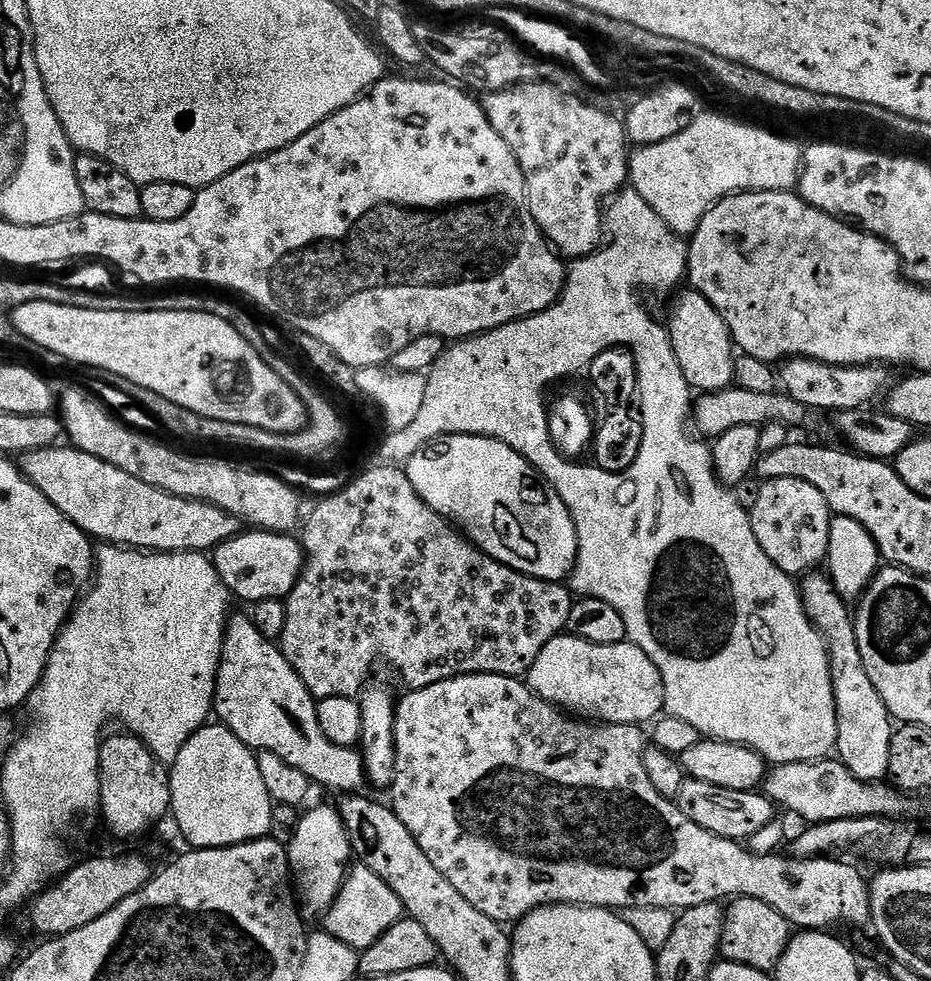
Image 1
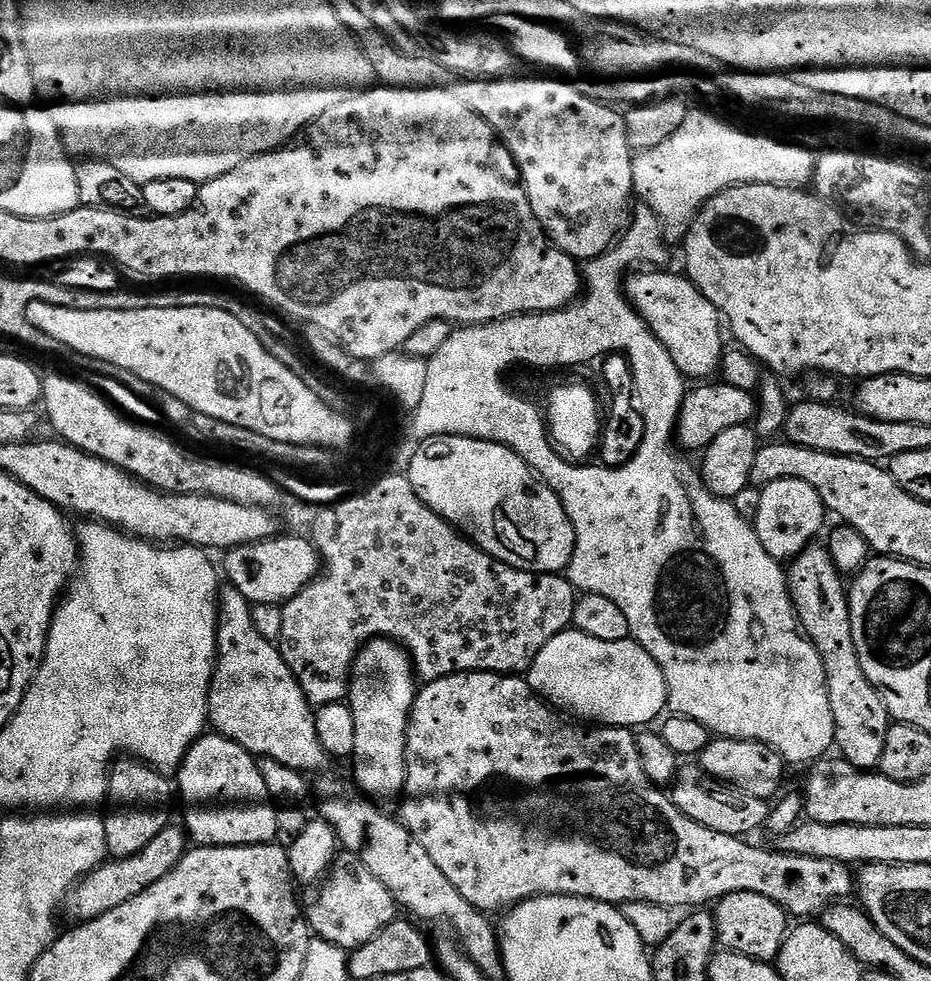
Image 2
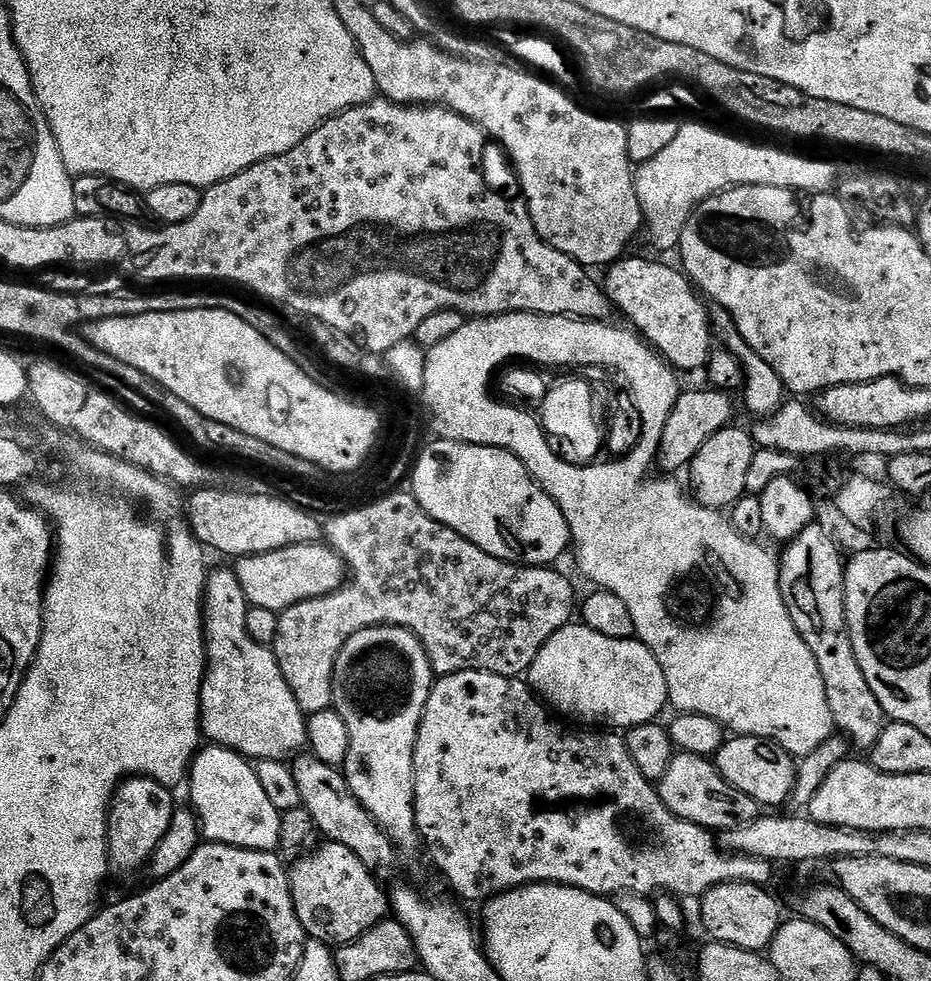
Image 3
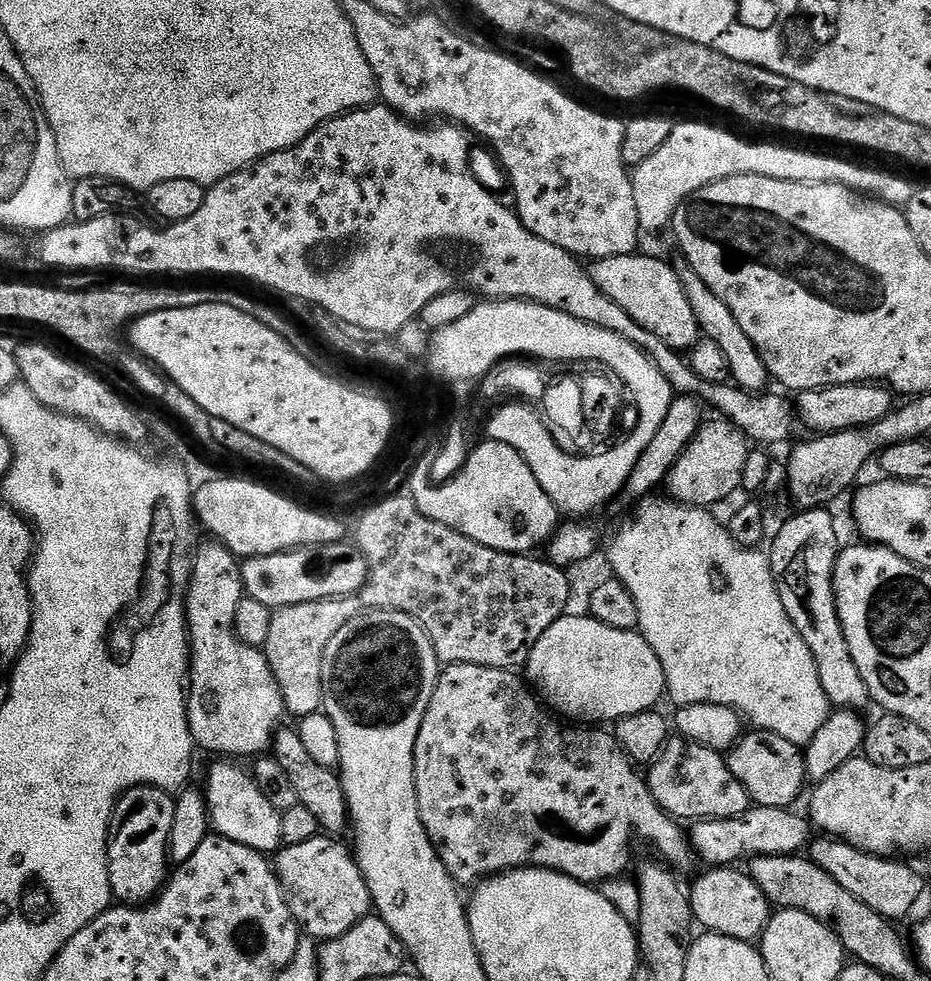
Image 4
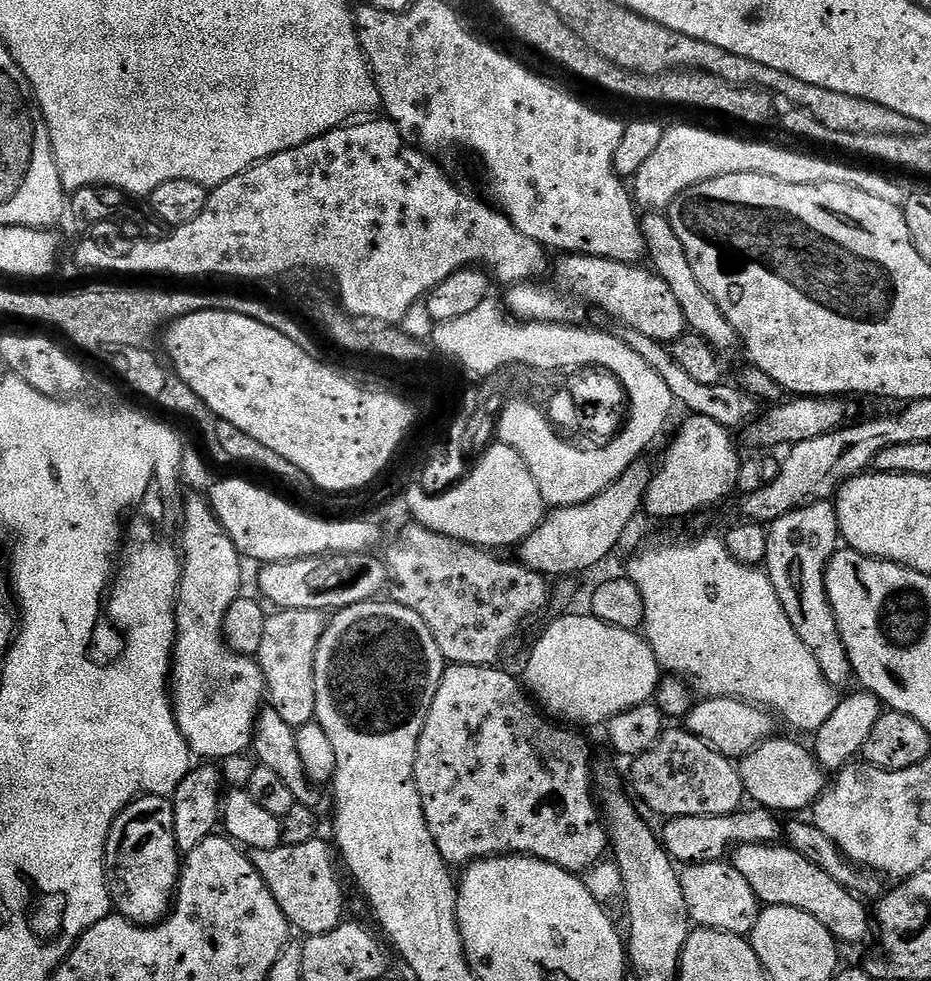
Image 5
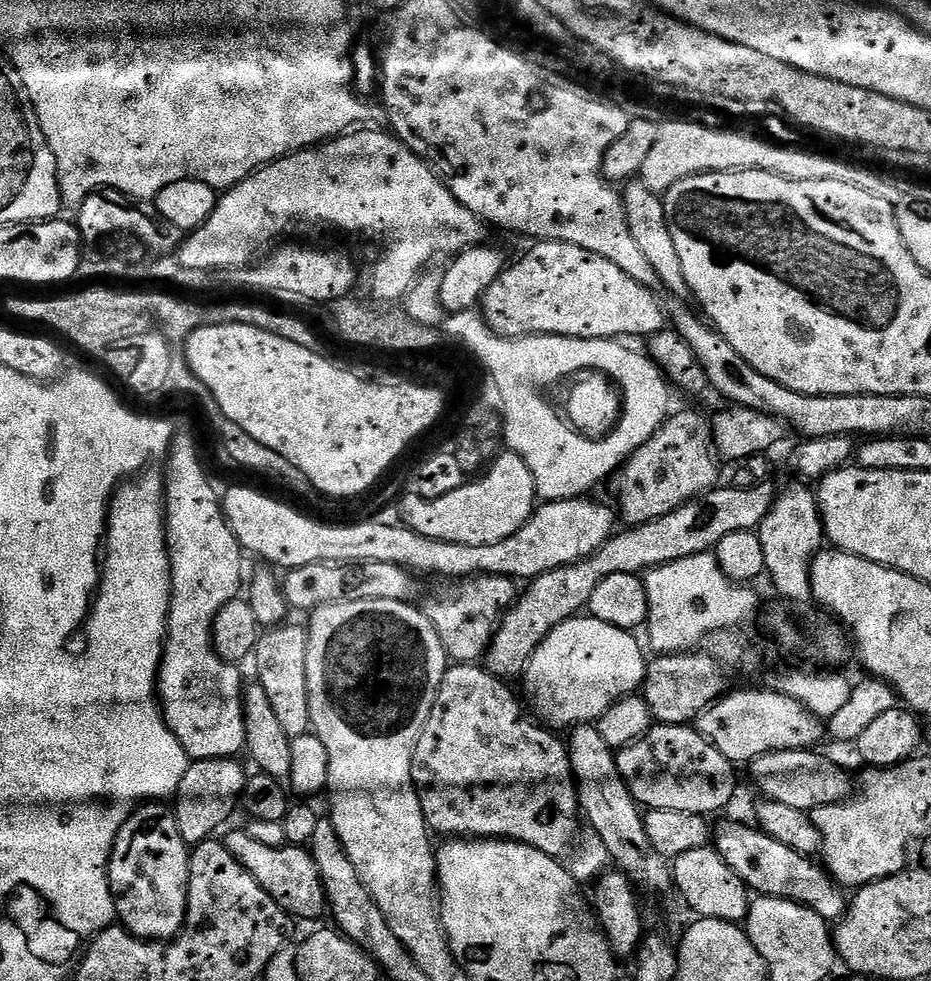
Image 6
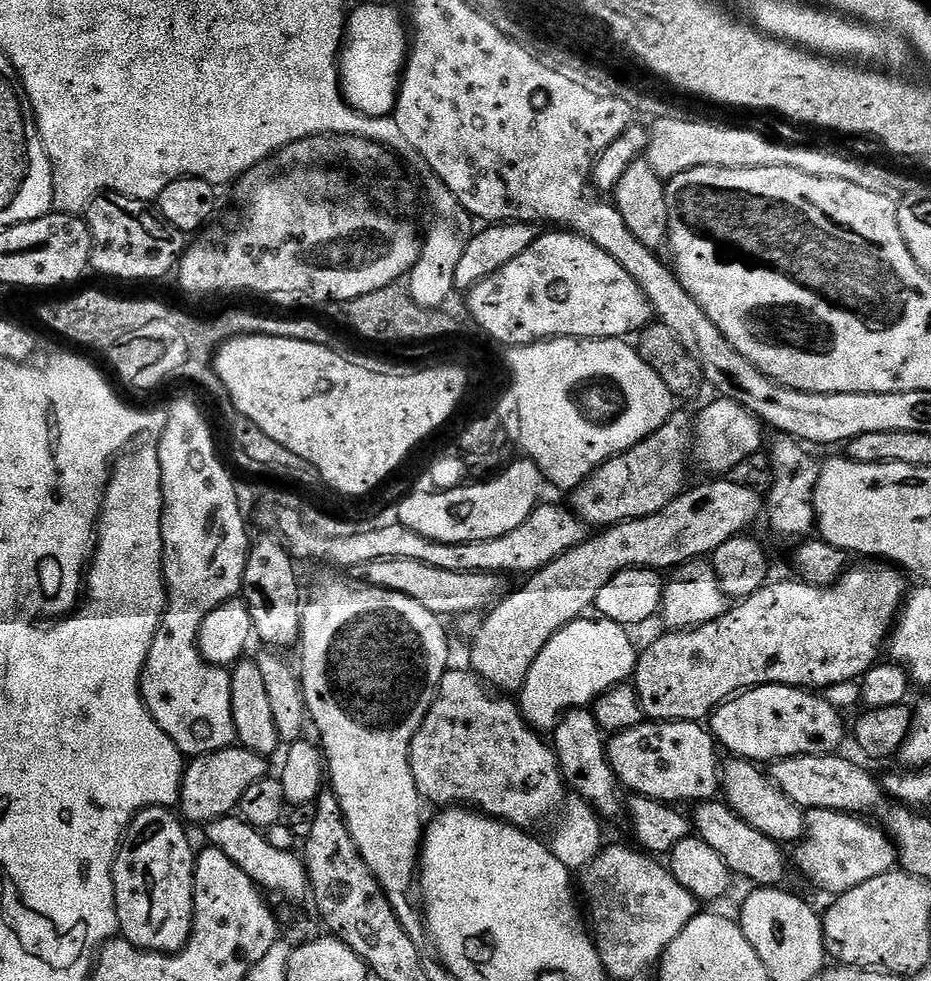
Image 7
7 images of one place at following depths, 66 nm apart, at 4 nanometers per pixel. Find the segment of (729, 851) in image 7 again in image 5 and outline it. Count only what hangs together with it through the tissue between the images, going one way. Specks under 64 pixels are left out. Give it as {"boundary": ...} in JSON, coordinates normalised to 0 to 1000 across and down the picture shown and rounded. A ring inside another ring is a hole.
{"boundary":[[[841,859],[795,860],[785,870],[784,880],[801,895],[806,907],[821,924],[849,924],[879,936],[887,948],[903,963],[924,962],[932,953],[938,953],[939,938],[929,918],[911,905],[907,905],[887,887],[874,883],[870,875],[861,875],[850,862]],[[842,863],[842,864],[841,864]]]}

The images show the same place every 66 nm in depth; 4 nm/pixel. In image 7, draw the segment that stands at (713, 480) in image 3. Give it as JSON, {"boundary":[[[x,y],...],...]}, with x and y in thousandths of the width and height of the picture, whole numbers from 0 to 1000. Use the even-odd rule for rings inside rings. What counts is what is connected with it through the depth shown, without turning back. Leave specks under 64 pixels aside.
{"boundary":[[[730,418],[723,419],[720,427],[702,438],[702,442],[637,479],[613,503],[613,521],[628,535],[636,537],[637,534],[637,539],[648,540],[667,534],[669,530],[694,528],[698,524],[707,524],[707,520],[715,520],[724,508],[737,501],[739,469],[741,473],[744,457],[744,425]]]}

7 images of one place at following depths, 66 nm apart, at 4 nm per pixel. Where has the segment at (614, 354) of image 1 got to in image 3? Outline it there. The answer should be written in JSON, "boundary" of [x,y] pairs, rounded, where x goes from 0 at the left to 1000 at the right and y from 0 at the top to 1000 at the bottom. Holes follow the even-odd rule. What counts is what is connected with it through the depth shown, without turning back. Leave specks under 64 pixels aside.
{"boundary":[[[550,359],[550,363],[541,363],[541,367],[533,367],[528,375],[524,375],[528,382],[524,408],[528,412],[537,412],[537,416],[546,416],[550,412],[550,420],[556,418],[563,424],[576,424],[584,418],[584,407],[591,393],[599,389],[621,389],[627,391],[632,398],[632,408],[638,408],[638,418],[649,426],[657,428],[657,457],[668,461],[664,463],[664,471],[649,473],[649,477],[672,476],[673,473],[685,463],[692,438],[692,416],[687,416],[687,404],[683,404],[683,396],[679,396],[679,387],[675,387],[675,379],[666,375],[666,371],[653,371],[653,367],[576,367],[576,363],[563,363],[560,359]],[[550,379],[567,379],[576,383],[578,391],[574,402],[563,402],[556,411],[550,404],[546,404],[548,396],[544,388],[549,385]],[[672,459],[672,461],[670,461]]]}

